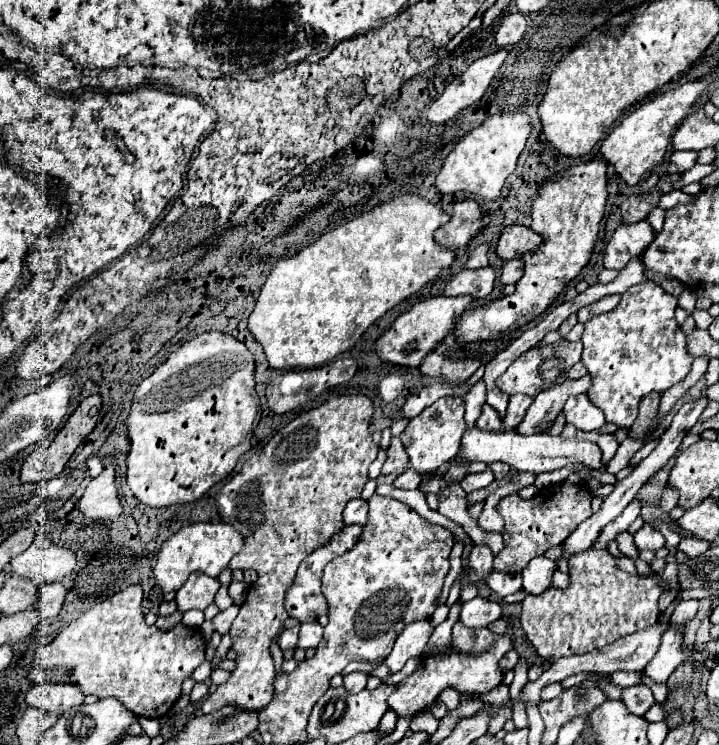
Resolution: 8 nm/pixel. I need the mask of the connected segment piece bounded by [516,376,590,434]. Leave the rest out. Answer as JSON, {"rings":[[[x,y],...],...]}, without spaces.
{"rings":[[[584,376],[578,380],[566,380],[562,384],[556,384],[544,392],[540,392],[534,398],[532,406],[528,408],[520,426],[516,426],[516,432],[520,432],[520,434],[546,432],[550,428],[550,424],[558,418],[568,396],[584,394],[588,388],[590,388],[590,376]]]}

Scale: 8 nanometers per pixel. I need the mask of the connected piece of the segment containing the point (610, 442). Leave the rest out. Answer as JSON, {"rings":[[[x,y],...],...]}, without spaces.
{"rings":[[[604,434],[604,436],[600,436],[600,448],[602,448],[602,454],[604,454],[604,462],[608,462],[616,454],[618,442],[612,434]]]}

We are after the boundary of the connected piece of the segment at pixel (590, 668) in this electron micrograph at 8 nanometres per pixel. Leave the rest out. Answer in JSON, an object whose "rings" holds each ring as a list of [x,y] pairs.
{"rings":[[[656,622],[656,626],[650,626],[650,628],[644,628],[640,632],[634,632],[634,634],[628,634],[620,640],[616,640],[614,644],[610,646],[604,646],[600,650],[592,650],[590,654],[582,654],[582,656],[568,656],[568,658],[560,658],[556,662],[550,664],[550,668],[544,670],[544,674],[536,680],[536,682],[528,682],[522,690],[522,700],[524,702],[534,702],[538,704],[538,694],[544,686],[552,684],[552,682],[562,682],[564,678],[568,676],[574,676],[574,674],[580,674],[580,672],[598,672],[598,674],[608,674],[608,672],[616,672],[616,670],[630,670],[630,672],[640,672],[656,654],[658,646],[660,646],[660,640],[662,640],[662,634],[670,628],[672,622],[666,622],[666,624],[660,624]]]}

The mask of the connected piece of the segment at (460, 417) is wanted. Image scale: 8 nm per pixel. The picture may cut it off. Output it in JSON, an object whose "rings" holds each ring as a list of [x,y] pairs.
{"rings":[[[440,398],[432,406],[424,408],[422,414],[410,418],[406,430],[400,434],[404,450],[410,458],[410,464],[416,472],[426,472],[440,468],[446,460],[452,460],[460,448],[460,438],[466,432],[464,422],[464,398]]]}

